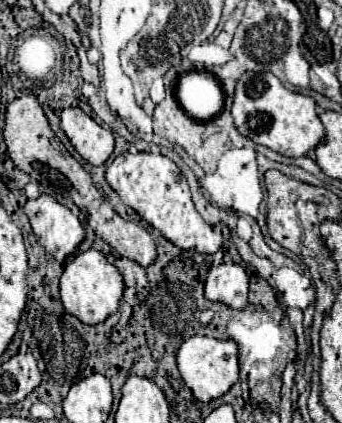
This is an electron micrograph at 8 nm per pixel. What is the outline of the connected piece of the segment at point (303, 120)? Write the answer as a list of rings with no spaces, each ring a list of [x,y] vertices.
[[[271,71],[243,73],[237,83],[231,115],[241,135],[285,157],[307,157],[309,151],[313,151],[325,137],[325,127],[317,115],[313,97],[287,91]]]

